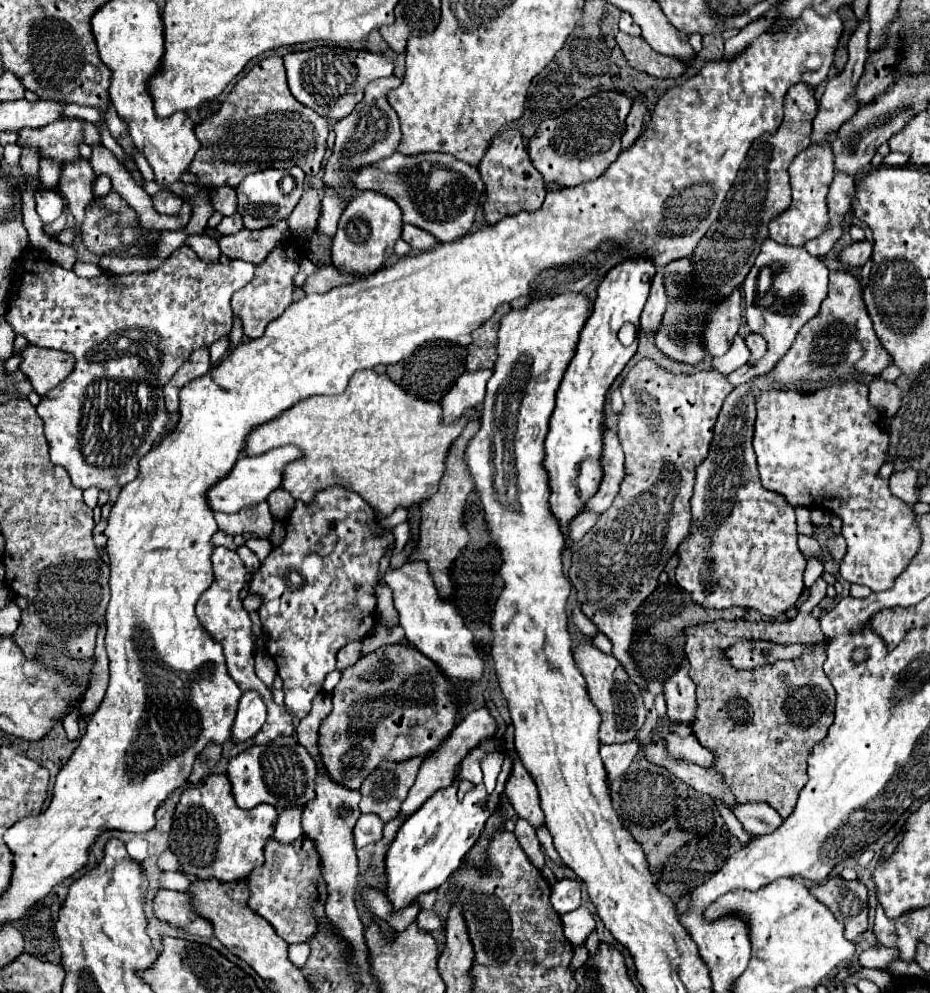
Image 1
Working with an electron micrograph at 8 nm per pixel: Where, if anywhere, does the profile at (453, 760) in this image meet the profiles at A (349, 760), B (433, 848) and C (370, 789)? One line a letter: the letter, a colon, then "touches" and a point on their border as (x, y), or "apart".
A: touches (442, 742)
B: touches (454, 779)
C: touches (410, 787)

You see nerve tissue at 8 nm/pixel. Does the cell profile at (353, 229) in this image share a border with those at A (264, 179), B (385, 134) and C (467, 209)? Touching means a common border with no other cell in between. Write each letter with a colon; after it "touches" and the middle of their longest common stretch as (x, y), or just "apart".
A: apart
B: touches (350, 199)
C: touches (389, 197)

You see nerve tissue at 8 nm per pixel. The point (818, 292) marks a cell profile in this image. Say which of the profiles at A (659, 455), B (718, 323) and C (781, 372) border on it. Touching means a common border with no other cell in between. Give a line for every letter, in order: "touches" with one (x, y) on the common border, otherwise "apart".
A: touches (730, 381)
B: touches (742, 295)
C: touches (804, 325)

